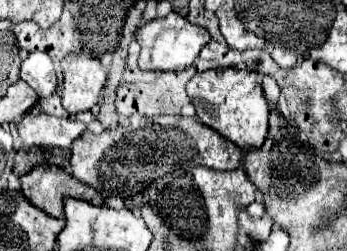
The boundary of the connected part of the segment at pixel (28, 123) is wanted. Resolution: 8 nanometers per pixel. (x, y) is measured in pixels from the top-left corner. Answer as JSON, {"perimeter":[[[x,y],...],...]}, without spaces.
{"perimeter":[[[27,114],[19,122],[19,136],[25,146],[69,148],[85,130],[87,124],[81,120],[63,120],[47,114]]]}

